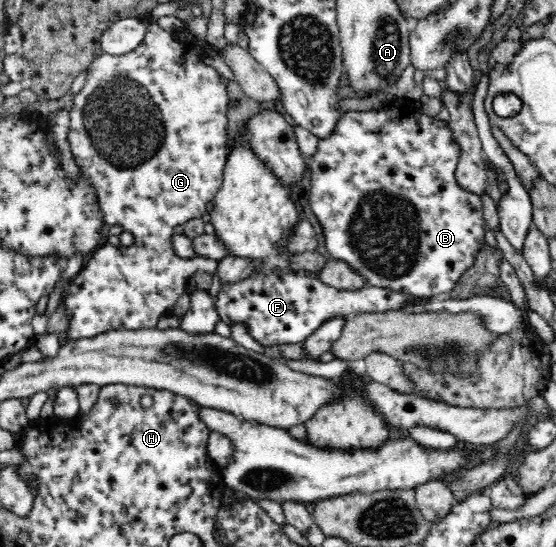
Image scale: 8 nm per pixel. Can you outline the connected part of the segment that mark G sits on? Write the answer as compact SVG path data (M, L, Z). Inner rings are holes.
M148 20L147 34L132 52L122 56L112 56L111 54L101 54L95 58L88 69L86 83L79 93L74 94L73 105L69 111L71 115L69 124L69 146L76 164L83 175L93 183L95 191L97 191L97 199L99 199L99 213L103 217L103 222L109 223L114 228L123 226L123 231L130 232L135 242L131 246L119 247L112 246L110 243L97 248L85 258L85 264L82 270L66 285L66 291L63 296L64 312L68 316L68 329L62 335L63 340L79 340L79 338L93 338L101 332L107 330L139 330L139 328L155 328L161 316L171 316L173 308L179 297L185 293L185 284L187 279L195 276L197 272L205 272L215 274L219 267L219 260L207 257L197 258L181 258L174 254L171 238L173 238L173 228L178 224L186 223L188 220L198 218L207 210L207 204L214 199L216 192L220 189L223 180L224 166L228 157L227 141L228 141L228 119L229 112L229 95L227 90L227 80L223 78L213 66L207 66L204 60L211 52L207 47L205 40L197 41L197 52L188 50L185 45L181 44L184 38L169 34L153 20Z

